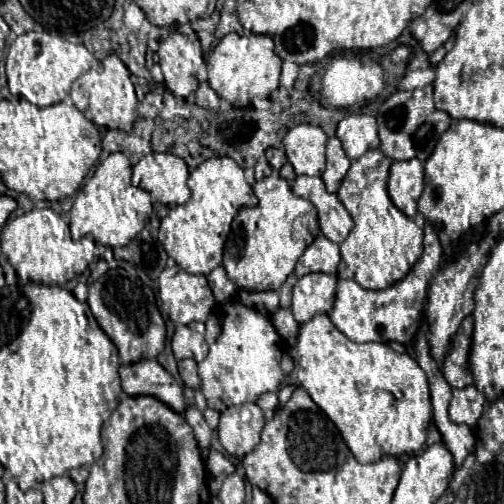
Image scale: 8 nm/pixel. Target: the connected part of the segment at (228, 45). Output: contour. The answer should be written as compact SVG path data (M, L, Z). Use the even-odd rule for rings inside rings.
M226 33L210 57L206 59L206 73L210 89L224 101L234 107L248 107L252 97L268 97L274 89L278 89L282 59L274 51L274 41L268 35L238 35Z

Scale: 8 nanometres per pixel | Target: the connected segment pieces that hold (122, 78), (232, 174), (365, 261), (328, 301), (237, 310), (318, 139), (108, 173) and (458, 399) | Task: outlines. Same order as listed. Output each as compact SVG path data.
M108 55L98 67L82 73L70 89L70 99L88 117L100 127L108 129L120 129L120 131L132 131L136 121L136 93L134 93L134 81L128 67L116 57Z
M232 157L204 159L196 169L192 169L188 177L188 189L190 199L184 205L174 205L170 209L160 223L158 239L168 257L172 257L180 269L196 275L208 275L222 263L222 247L232 219L242 207L254 207L258 199L246 181L244 167Z
M372 149L364 153L364 157L352 161L352 167L338 189L338 199L354 219L354 229L340 245L342 259L338 265L338 277L354 279L364 289L386 289L398 283L412 271L412 265L416 265L422 253L422 229L412 217L400 213L392 205L386 191L390 163L392 161L382 155L380 149Z
M326 273L302 275L294 285L292 315L298 325L310 321L318 313L330 313L336 295L338 277Z
M230 303L224 311L226 317L222 321L220 337L210 345L206 359L198 363L198 377L202 379L200 391L206 397L208 407L218 413L232 405L254 403L266 391L278 391L284 379L280 371L280 335L274 325L242 303Z
M298 123L282 137L284 153L296 175L320 175L326 167L326 135L318 125Z
M110 153L84 189L74 195L74 205L70 209L70 231L74 239L92 235L100 245L124 247L144 229L152 213L151 197L130 183L130 164L124 153Z
M468 385L464 389L454 389L448 407L450 419L458 425L474 427L484 413L484 401L486 397L474 385Z

